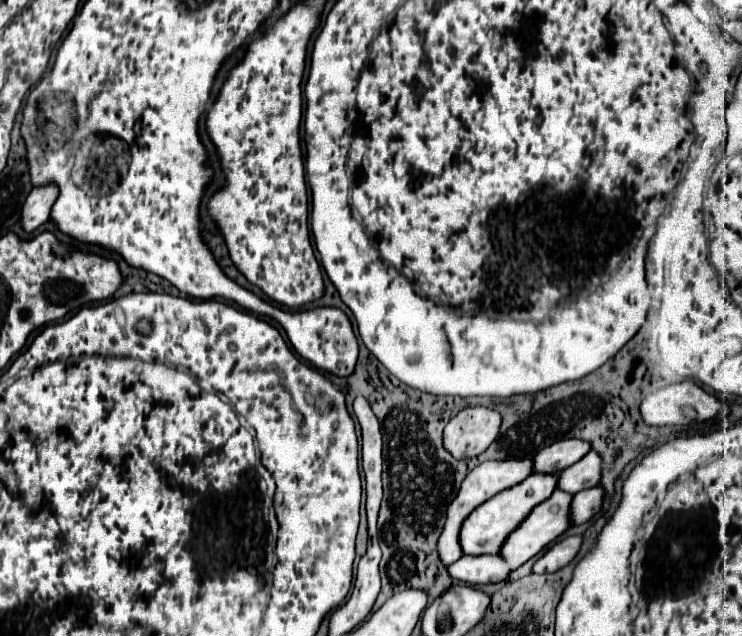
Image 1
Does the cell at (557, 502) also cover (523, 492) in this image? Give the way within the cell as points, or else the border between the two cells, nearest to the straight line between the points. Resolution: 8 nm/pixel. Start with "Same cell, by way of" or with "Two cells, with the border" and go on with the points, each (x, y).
Two cells, with the border (513, 531), (521, 525), (521, 522), (528, 517), (529, 512), (535, 506), (547, 500), (556, 489)

